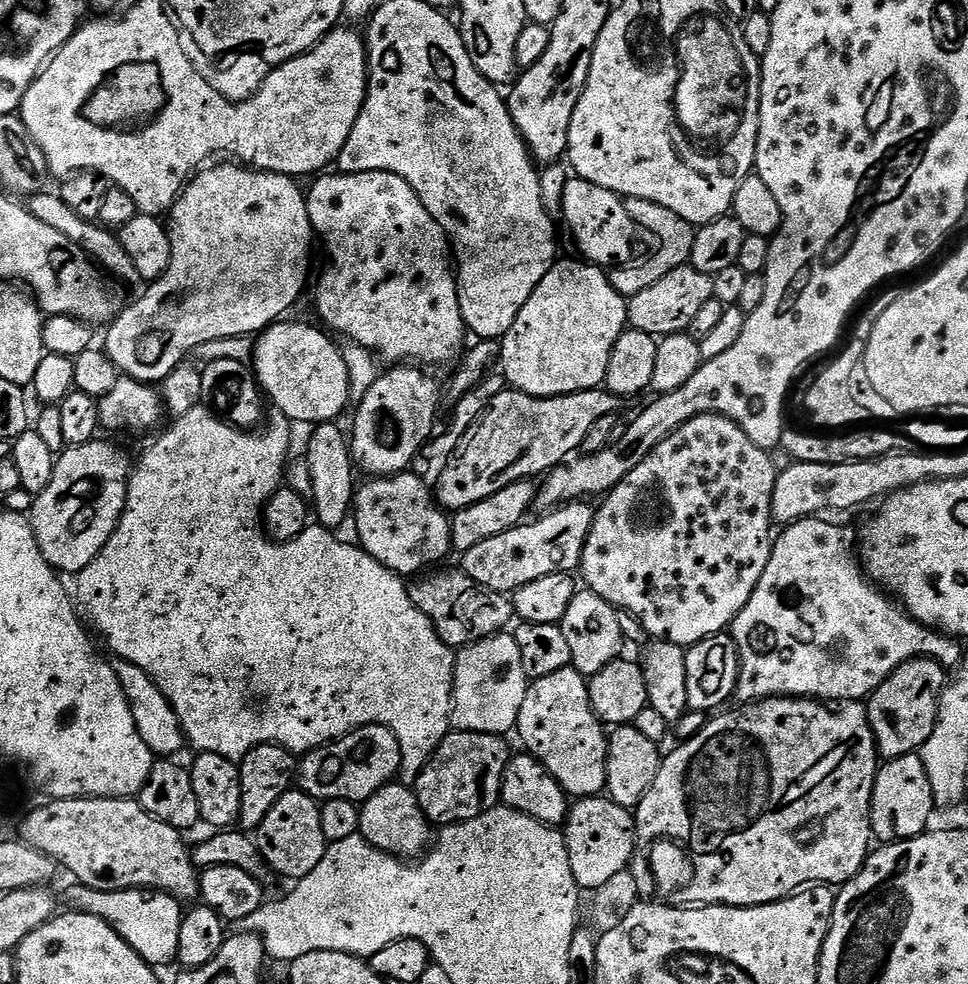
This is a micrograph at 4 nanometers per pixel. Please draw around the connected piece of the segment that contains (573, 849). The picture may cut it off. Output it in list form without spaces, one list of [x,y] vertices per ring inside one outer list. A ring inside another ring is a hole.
[[[607,795],[585,796],[571,805],[566,823],[563,825],[564,845],[570,854],[570,870],[574,870],[576,884],[581,890],[604,890],[615,876],[629,871],[633,856],[638,852],[636,818],[629,809],[618,806]]]

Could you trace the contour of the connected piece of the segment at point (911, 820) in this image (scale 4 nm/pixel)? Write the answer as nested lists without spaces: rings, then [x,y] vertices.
[[[911,752],[893,760],[884,760],[877,767],[874,778],[874,790],[870,802],[870,822],[873,837],[881,845],[897,844],[900,840],[909,840],[929,831],[932,812],[937,811],[934,790],[930,790],[930,778],[922,758]]]

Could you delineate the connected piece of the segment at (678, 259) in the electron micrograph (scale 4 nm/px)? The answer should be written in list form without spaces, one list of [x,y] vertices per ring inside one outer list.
[[[627,198],[624,200],[624,205],[632,221],[636,223],[637,229],[644,231],[645,228],[656,239],[656,249],[645,264],[621,266],[608,272],[608,281],[612,283],[614,290],[618,290],[618,294],[622,294],[625,298],[631,298],[634,294],[647,290],[649,286],[654,286],[658,278],[666,278],[670,270],[683,268],[691,261],[696,228],[678,218],[674,210],[666,210],[666,206],[658,206],[658,202],[650,202],[646,198]]]

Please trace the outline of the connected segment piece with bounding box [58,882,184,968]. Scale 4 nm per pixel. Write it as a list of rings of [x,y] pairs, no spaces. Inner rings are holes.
[[[72,882],[72,885],[59,892],[58,902],[67,911],[102,917],[123,938],[123,941],[153,968],[175,963],[184,908],[181,901],[167,892],[139,888],[106,892],[94,890],[79,882]]]

